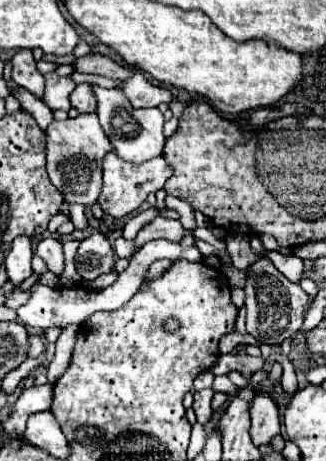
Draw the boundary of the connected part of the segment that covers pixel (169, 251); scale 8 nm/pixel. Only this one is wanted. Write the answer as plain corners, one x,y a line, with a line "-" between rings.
157,239
157,241
149,241
145,243
129,261
129,267
119,273
117,281
101,291
87,291
87,287
83,285
77,285
75,289
73,287
57,287
57,289
51,289
47,285
33,285
33,295
31,299
27,301
27,305
19,307
17,309
17,319
23,323
23,325
29,325
29,327
39,327
39,329
47,329
47,327
65,327
65,325
83,325
85,319
89,319
93,313
97,311
113,311
121,305
125,305
135,293
137,289
141,287
141,283
145,281
145,275
151,267
153,261
157,259
169,259
169,261
177,261
177,259
187,259
187,261
199,261
201,259
201,253
197,247
181,247
179,243
171,243
171,241
165,241
165,239

